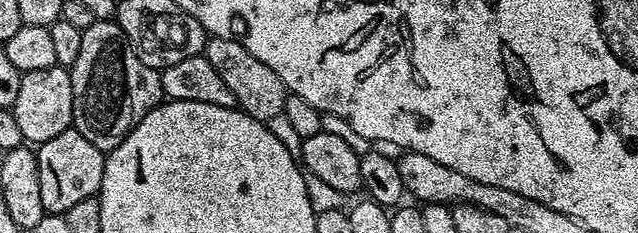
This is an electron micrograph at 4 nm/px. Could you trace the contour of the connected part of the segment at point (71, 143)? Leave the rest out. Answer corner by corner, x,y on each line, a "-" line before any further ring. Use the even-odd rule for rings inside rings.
74,126
57,134
57,138
49,138
49,142
38,145
37,155
44,213
65,213
69,206
98,193
105,170
105,153
93,146
93,142
89,142
89,138
85,138
85,134
81,134

